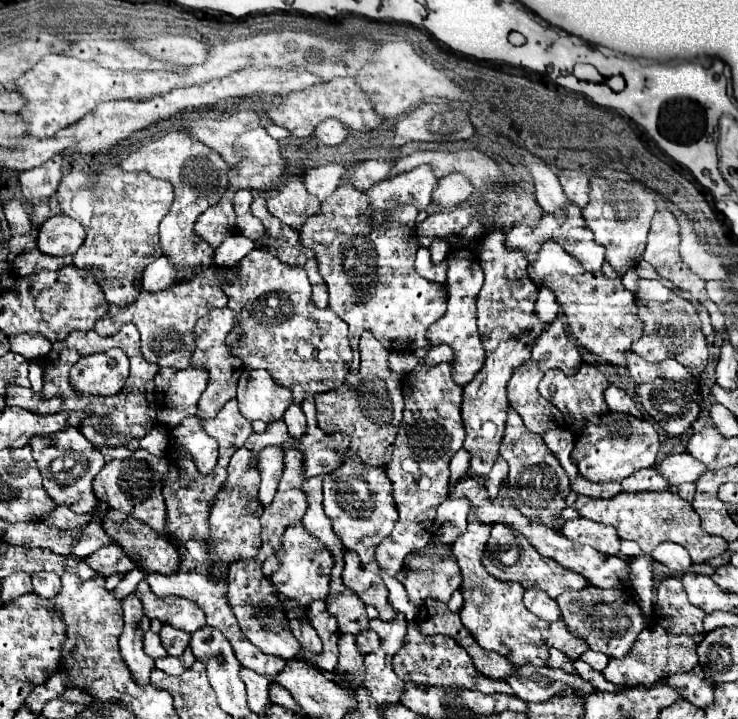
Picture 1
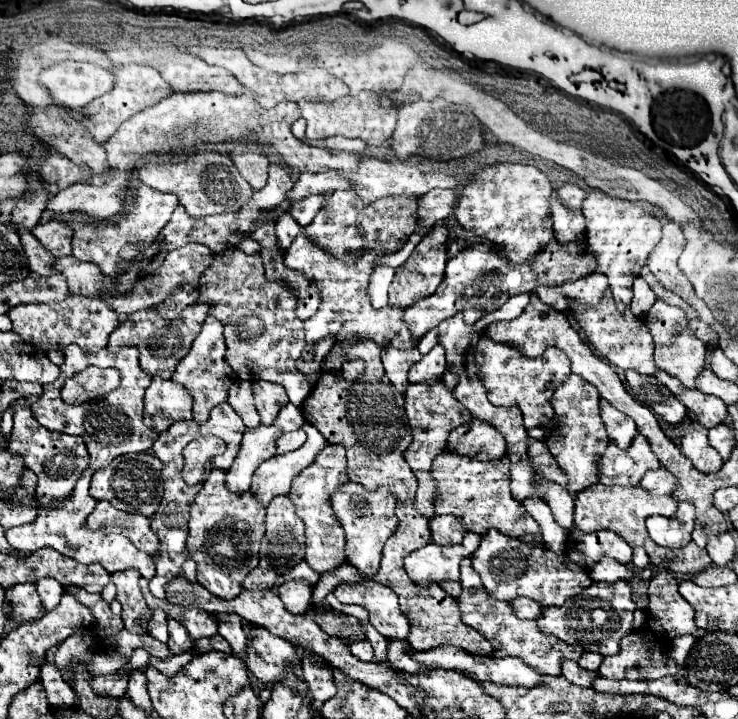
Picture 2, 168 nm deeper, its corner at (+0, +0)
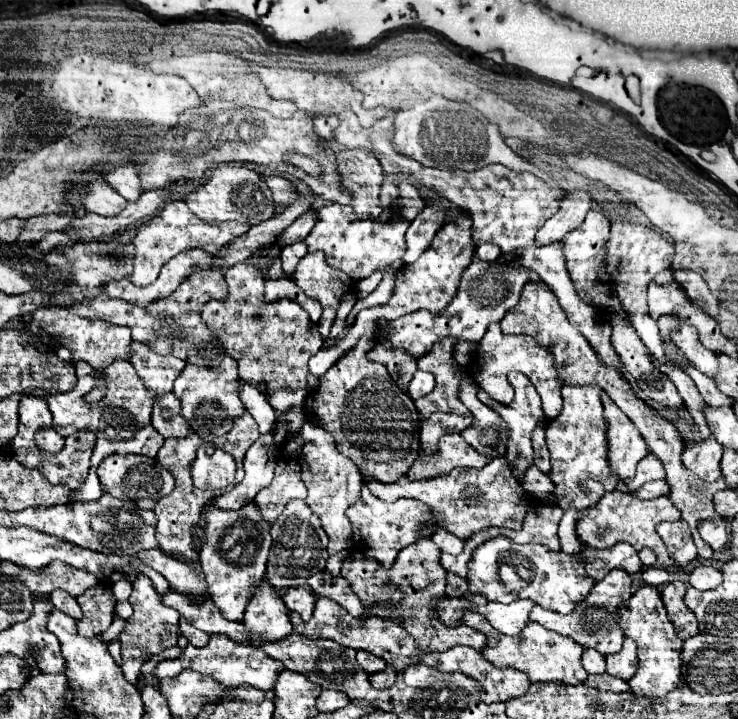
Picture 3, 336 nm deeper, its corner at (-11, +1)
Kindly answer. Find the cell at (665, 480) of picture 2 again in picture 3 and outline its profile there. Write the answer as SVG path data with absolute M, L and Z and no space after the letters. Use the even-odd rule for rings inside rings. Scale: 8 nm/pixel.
M650 481L650 483L644 483L640 489L632 491L632 495L638 499L656 499L656 497L666 495L666 493L668 493L666 481Z

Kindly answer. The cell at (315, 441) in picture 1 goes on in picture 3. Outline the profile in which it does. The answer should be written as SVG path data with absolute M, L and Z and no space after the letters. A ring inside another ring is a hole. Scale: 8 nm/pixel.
M279 459L272 483L256 495L254 503L258 511L262 511L264 519L268 519L268 523L274 523L290 499L294 497L304 499L304 495L306 495L306 487L301 480L299 461Z

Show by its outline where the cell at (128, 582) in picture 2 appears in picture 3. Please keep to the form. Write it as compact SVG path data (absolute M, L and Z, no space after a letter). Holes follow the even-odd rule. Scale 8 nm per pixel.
M140 575L134 585L132 585L132 595L130 595L130 605L134 609L132 617L126 621L124 631L120 633L120 643L122 643L122 671L124 677L136 685L140 681L140 667L152 657L158 655L160 651L176 645L178 637L180 637L180 625L178 625L178 611L170 609L166 605L162 605L162 597L156 593L152 579L146 575Z

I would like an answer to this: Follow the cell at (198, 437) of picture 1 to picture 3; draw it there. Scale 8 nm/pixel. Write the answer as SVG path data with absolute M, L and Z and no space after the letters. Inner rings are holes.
M204 443L198 449L198 455L192 463L192 479L200 489L224 489L232 485L236 473L236 465L232 455L214 447L212 443Z

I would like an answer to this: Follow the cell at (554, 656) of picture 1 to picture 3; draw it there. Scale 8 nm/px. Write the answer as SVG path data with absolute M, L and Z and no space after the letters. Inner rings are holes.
M602 673L602 675L588 675L588 679L584 681L586 687L596 687L596 689L602 689L602 691L616 691L616 693L624 693L624 691L630 691L628 683L622 681L622 679L616 679L608 673Z

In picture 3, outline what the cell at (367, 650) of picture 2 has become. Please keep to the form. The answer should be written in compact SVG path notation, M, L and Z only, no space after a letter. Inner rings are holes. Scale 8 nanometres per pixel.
M358 651L358 663L360 663L360 667L366 671L366 673L380 673L380 671L384 671L384 667L386 667L386 663L380 659L380 657L376 657L376 655L372 655L372 653L368 653L368 651Z

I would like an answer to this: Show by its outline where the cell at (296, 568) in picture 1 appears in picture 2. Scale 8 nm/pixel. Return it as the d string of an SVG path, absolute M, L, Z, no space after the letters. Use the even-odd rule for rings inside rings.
M289 580L285 584L281 584L279 588L279 596L285 604L285 608L293 614L303 614L311 608L311 594L313 594L313 584L309 580Z

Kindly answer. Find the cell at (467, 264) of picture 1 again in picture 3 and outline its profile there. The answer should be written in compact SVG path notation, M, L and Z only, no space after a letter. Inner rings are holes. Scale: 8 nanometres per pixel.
M512 371L508 375L509 382L511 382L512 387L514 387L515 395L514 399L512 399L512 403L510 405L502 405L502 403L496 403L486 391L478 391L478 399L484 403L484 405L488 405L490 409L494 409L494 411L498 411L500 413L500 417L510 425L510 437L508 437L508 461L518 469L518 473L522 475L530 465L532 465L532 441L530 441L530 437L532 437L532 431L534 431L534 427L538 425L538 421L540 419L544 419L544 411L542 411L542 403L540 403L540 397L538 397L538 393L536 393L536 389L532 387L532 383L528 381L528 378L516 371Z

